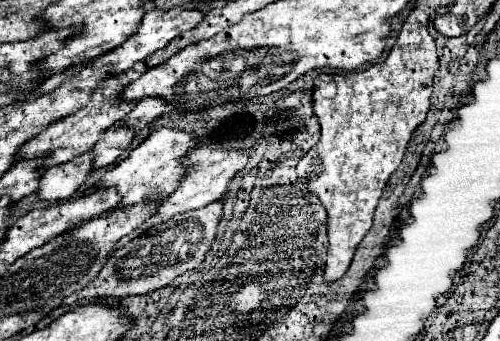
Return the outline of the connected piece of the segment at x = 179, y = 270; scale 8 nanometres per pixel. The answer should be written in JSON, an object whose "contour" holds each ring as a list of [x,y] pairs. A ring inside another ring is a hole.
{"contour":[[[216,200],[200,210],[190,210],[184,214],[178,214],[170,218],[168,222],[162,222],[158,226],[148,228],[134,240],[130,240],[126,246],[116,250],[106,266],[100,270],[98,278],[82,288],[80,292],[68,296],[64,302],[80,302],[88,298],[106,298],[106,296],[116,296],[116,298],[126,298],[126,296],[136,296],[136,294],[148,294],[158,288],[168,286],[176,276],[196,270],[202,260],[206,258],[208,250],[212,248],[212,242],[216,240],[218,234],[218,222],[224,214],[224,200]],[[150,242],[158,242],[158,254],[154,248],[150,248]]]}

